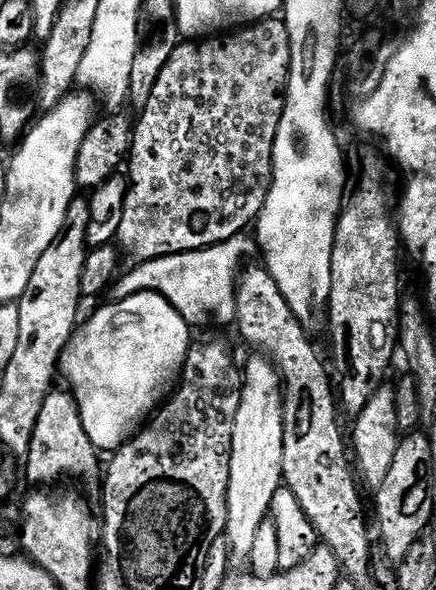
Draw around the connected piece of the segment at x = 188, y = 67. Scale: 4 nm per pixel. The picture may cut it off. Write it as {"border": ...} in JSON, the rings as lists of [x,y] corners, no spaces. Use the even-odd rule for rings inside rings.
{"border":[[[277,16],[266,18],[264,22],[254,22],[251,26],[226,33],[224,36],[182,41],[181,45],[175,48],[175,52],[171,52],[171,60],[167,60],[167,68],[159,72],[159,80],[155,80],[155,92],[151,92],[151,100],[140,113],[141,120],[136,123],[133,135],[131,165],[128,167],[129,174],[127,173],[129,191],[123,208],[123,220],[119,223],[119,232],[115,239],[120,253],[124,257],[126,254],[131,263],[140,264],[157,257],[175,256],[176,253],[190,253],[193,250],[223,244],[237,235],[244,235],[248,226],[250,229],[256,223],[273,183],[273,145],[285,107],[285,89],[289,83],[290,68],[291,36],[287,36],[285,23]]]}

